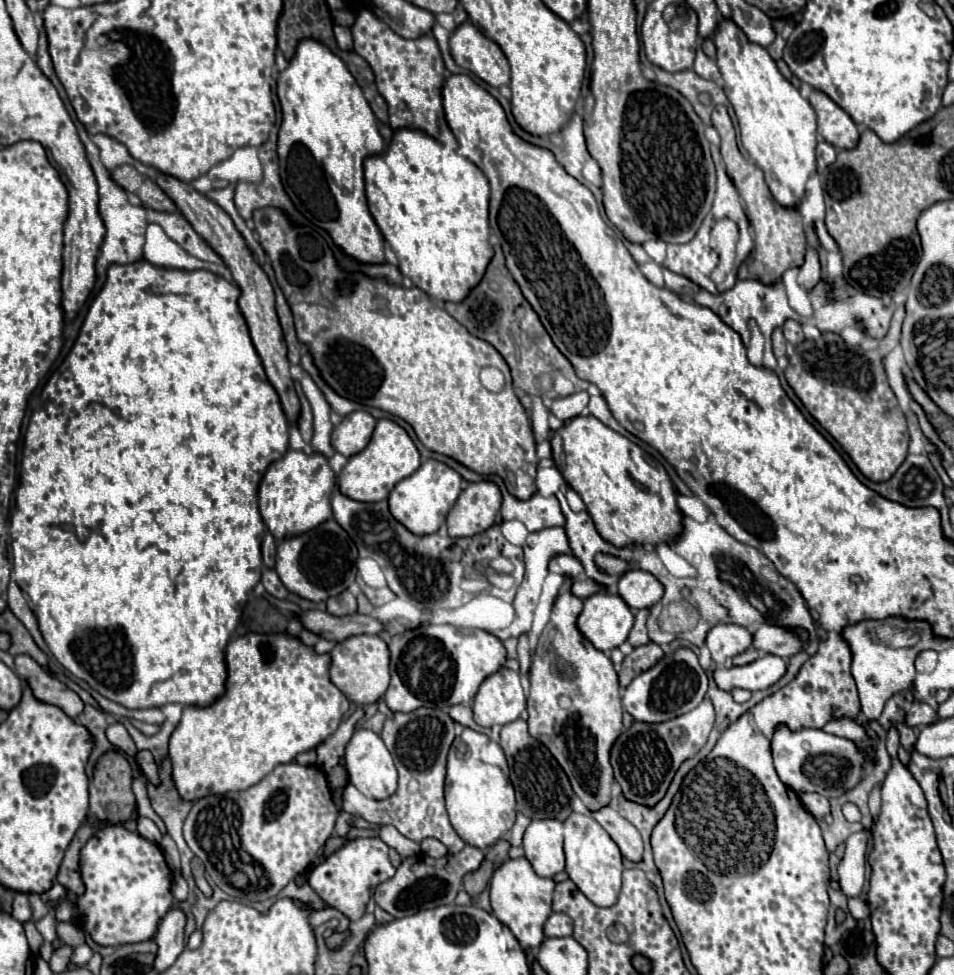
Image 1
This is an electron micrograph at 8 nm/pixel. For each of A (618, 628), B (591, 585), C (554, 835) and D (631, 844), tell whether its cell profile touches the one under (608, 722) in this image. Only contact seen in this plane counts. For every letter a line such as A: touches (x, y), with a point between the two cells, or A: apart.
A: touches (584, 635)
B: touches (573, 593)
C: apart
D: touches (601, 806)

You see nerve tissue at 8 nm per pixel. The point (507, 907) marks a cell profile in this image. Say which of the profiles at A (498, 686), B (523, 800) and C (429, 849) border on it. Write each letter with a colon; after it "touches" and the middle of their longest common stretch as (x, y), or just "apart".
A: apart
B: apart
C: apart

